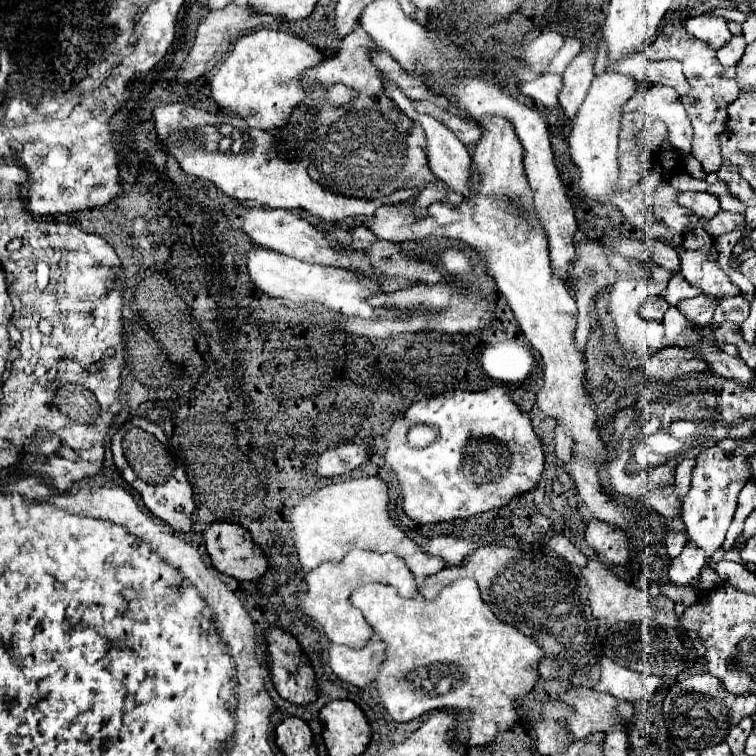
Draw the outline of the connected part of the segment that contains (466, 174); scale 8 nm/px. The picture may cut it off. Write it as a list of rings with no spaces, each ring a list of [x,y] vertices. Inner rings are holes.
[[[385,78],[383,84],[385,84],[387,96],[399,106],[399,110],[401,110],[411,122],[421,124],[421,128],[423,128],[423,132],[425,132],[425,142],[427,142],[425,154],[427,154],[427,164],[429,164],[431,172],[433,172],[437,178],[441,178],[449,188],[453,188],[455,192],[461,192],[463,196],[467,196],[467,194],[469,194],[469,186],[471,186],[471,156],[469,156],[465,144],[461,144],[461,142],[457,140],[457,136],[455,136],[449,128],[445,128],[443,124],[439,124],[433,116],[415,112],[411,100],[397,88],[397,84],[395,84],[393,80],[387,80],[387,78]]]

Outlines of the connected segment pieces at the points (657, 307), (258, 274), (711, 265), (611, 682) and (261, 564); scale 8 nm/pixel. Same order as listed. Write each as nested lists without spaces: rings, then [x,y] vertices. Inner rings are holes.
[[[651,296],[641,304],[639,316],[645,320],[661,320],[663,314],[667,312],[667,308],[669,308],[669,304],[665,302],[663,296]]]
[[[251,248],[245,252],[247,258],[247,270],[251,276],[251,282],[271,298],[289,300],[293,304],[299,302],[319,302],[335,312],[343,312],[347,316],[363,316],[371,318],[375,312],[371,312],[371,306],[365,304],[367,296],[379,294],[379,288],[371,290],[371,284],[367,280],[359,280],[355,272],[343,270],[343,268],[331,268],[331,266],[319,266],[319,264],[307,264],[301,260],[295,260],[293,256],[285,256],[273,250],[265,248]]]
[[[677,248],[681,256],[681,274],[683,278],[701,290],[701,294],[715,300],[739,296],[739,288],[727,278],[727,274],[717,268],[717,250],[683,250]]]
[[[601,656],[599,668],[599,680],[593,688],[625,702],[647,700],[661,686],[661,678],[619,666],[605,656]]]
[[[211,522],[205,526],[201,536],[203,536],[203,542],[205,542],[213,568],[217,568],[221,574],[227,574],[237,580],[257,580],[267,570],[267,560],[265,560],[263,552],[259,550],[259,546],[255,546],[251,534],[245,528],[241,528],[239,524]]]

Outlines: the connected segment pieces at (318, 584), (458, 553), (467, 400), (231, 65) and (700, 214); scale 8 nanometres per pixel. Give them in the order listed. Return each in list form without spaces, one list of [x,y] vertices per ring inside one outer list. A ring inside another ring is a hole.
[[[359,548],[351,550],[341,562],[323,562],[319,568],[305,572],[303,580],[307,584],[307,592],[299,600],[299,610],[313,622],[321,624],[323,634],[331,642],[345,644],[351,648],[361,648],[373,636],[361,612],[349,604],[349,594],[355,588],[369,582],[383,582],[383,584],[395,586],[397,590],[403,590],[405,598],[417,596],[417,582],[411,576],[409,568],[403,564],[403,560],[399,560],[395,554],[373,554],[369,550],[359,550]]]
[[[437,536],[437,538],[431,538],[423,546],[423,552],[427,552],[429,556],[439,556],[447,566],[457,566],[477,546],[479,544],[471,542],[471,540],[461,540],[461,538],[453,538],[453,536]]]
[[[493,386],[483,392],[455,390],[415,402],[405,412],[405,416],[393,420],[391,428],[383,434],[383,438],[385,438],[383,460],[401,482],[403,512],[419,524],[467,518],[477,512],[501,508],[511,498],[535,488],[543,472],[543,448],[537,434],[533,432],[529,416],[523,414],[517,408],[517,404],[513,404],[513,400],[509,398],[509,388],[503,386]],[[417,424],[427,424],[437,428],[437,438],[433,444],[425,448],[411,448],[407,444],[407,434]]]
[[[259,28],[233,44],[233,50],[211,78],[211,96],[221,108],[243,116],[251,128],[273,130],[287,122],[291,110],[305,96],[297,80],[303,68],[311,68],[321,60],[323,54],[305,40],[287,32]]]
[[[679,192],[677,200],[679,206],[689,208],[697,218],[707,218],[711,220],[719,212],[719,200],[707,192],[697,194],[697,192]]]

